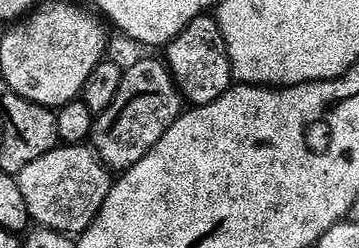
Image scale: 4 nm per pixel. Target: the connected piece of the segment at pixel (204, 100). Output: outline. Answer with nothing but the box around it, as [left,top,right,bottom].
[165,16,232,107]

